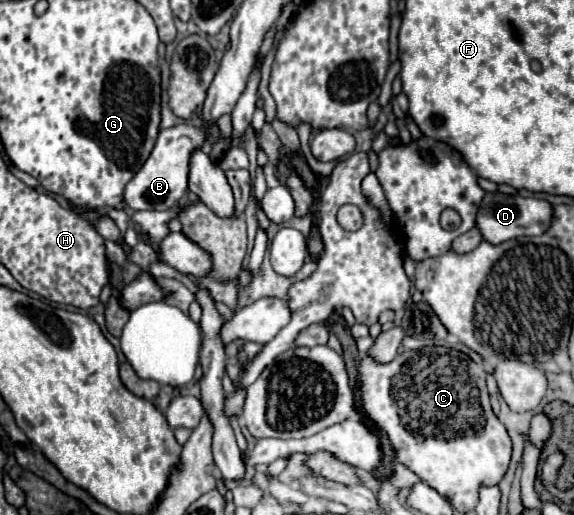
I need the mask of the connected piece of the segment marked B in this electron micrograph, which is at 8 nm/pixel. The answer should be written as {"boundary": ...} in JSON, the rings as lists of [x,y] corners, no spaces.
{"boundary":[[[182,123],[178,127],[170,127],[170,129],[162,129],[158,133],[156,145],[154,145],[148,161],[140,167],[136,177],[132,177],[132,181],[128,181],[128,185],[124,187],[126,205],[134,211],[140,211],[140,209],[166,211],[166,209],[172,209],[188,189],[190,153],[202,145],[202,139],[204,139],[202,131],[198,131],[196,127],[192,127],[188,123]]]}

